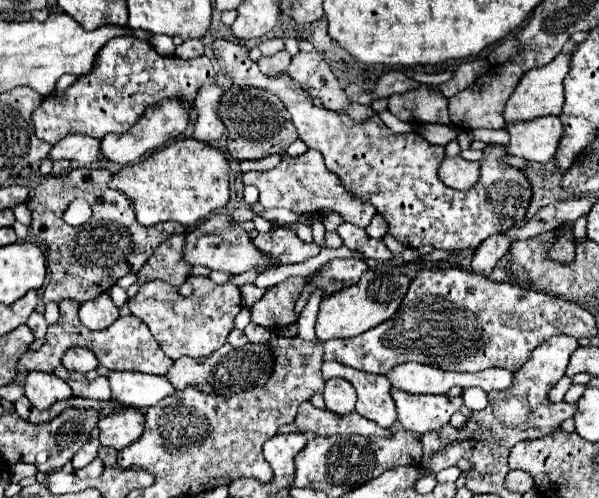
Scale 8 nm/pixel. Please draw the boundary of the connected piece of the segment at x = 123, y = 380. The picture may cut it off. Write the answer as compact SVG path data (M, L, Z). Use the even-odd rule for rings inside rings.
M112 372L110 374L112 398L120 404L134 408L148 408L160 400L174 396L176 388L166 376L150 376L138 372Z

